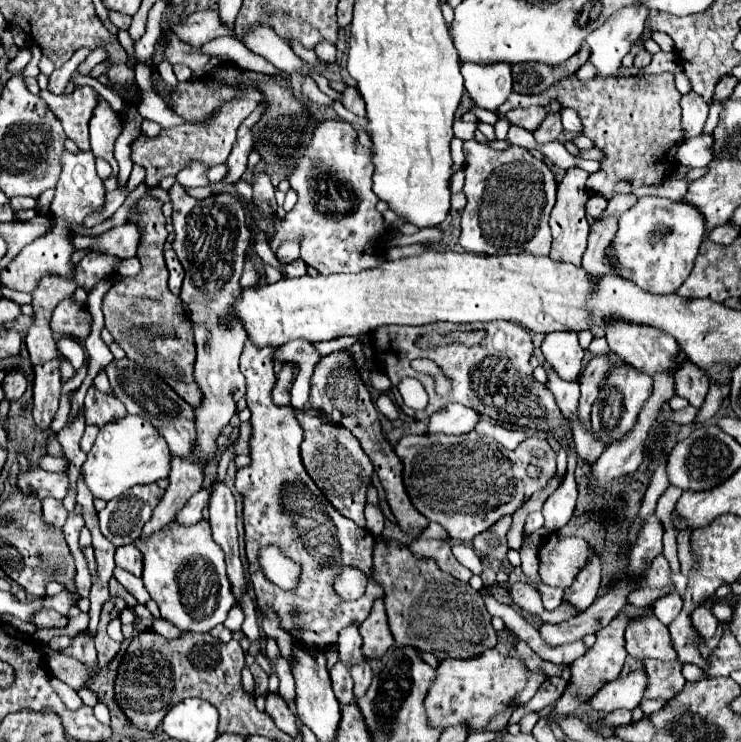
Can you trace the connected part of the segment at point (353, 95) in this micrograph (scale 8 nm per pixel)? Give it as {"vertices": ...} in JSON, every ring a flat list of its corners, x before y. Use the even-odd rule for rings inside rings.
{"vertices":[[347,86,341,94,341,104,355,116,365,116,365,102,361,102,361,94,357,94,357,88]]}

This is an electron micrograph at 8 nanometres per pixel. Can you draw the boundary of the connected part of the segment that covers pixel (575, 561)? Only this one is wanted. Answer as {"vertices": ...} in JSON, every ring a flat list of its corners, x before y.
{"vertices":[[553,532,539,550,539,576,547,586,569,588,587,566,591,546,585,538]]}

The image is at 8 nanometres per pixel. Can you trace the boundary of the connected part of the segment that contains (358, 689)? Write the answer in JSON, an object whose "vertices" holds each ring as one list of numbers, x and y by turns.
{"vertices":[[365,660,365,662,359,662,359,664,349,664,349,670,351,670,351,676,355,680,355,696,365,694,365,688,369,688,369,682,373,678,369,662]]}

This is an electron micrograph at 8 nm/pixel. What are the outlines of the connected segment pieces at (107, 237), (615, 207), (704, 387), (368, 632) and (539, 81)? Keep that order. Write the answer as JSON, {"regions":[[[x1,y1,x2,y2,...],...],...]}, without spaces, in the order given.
{"regions":[[[123,224,123,226,115,226,111,230,107,230,101,236,81,236,75,234,75,248,91,248,95,250,95,246,101,246,101,250,105,250,111,256,119,256,119,258,131,258,137,252,139,246,139,230,133,224]],[[629,194,629,196,611,196,611,200,609,200,609,206,607,206,607,210,605,210,605,214,603,216,621,216,625,210,629,210,633,204,637,202,637,198,633,196,633,194]],[[687,360,685,366,677,370,677,396,685,398,695,408,701,408,707,390,709,390,709,382,705,382,705,372]],[[381,598,375,600,371,614,359,626,359,630,361,630,361,636,363,636,363,656,367,660,381,658,387,652,387,648,393,644,393,634,389,630,385,606,383,606]],[[581,46,581,50,565,60,559,66,549,66,541,62,519,62,513,64,511,73,513,78,513,92,517,94,539,94,553,86,553,82,575,74,585,62,589,60,589,46]]]}

